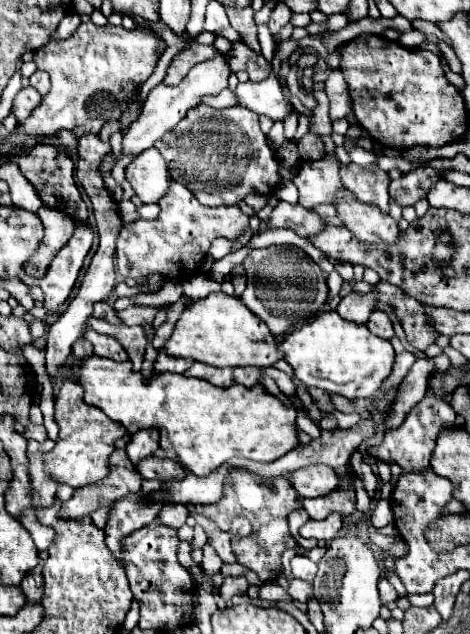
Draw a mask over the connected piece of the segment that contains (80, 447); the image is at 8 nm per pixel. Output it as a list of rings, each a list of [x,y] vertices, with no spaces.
[[[67,379],[55,397],[55,421],[59,425],[59,437],[53,451],[45,455],[47,477],[73,489],[101,481],[109,473],[109,455],[115,451],[115,439],[127,435],[125,427],[109,419],[101,409],[85,405],[81,385],[75,379]]]

